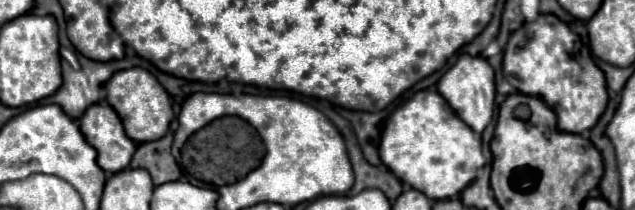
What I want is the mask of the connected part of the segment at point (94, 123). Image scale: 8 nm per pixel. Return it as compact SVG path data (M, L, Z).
M92 104L80 118L80 130L88 144L98 150L98 164L104 172L114 174L128 168L136 144L126 136L122 122L110 104Z

